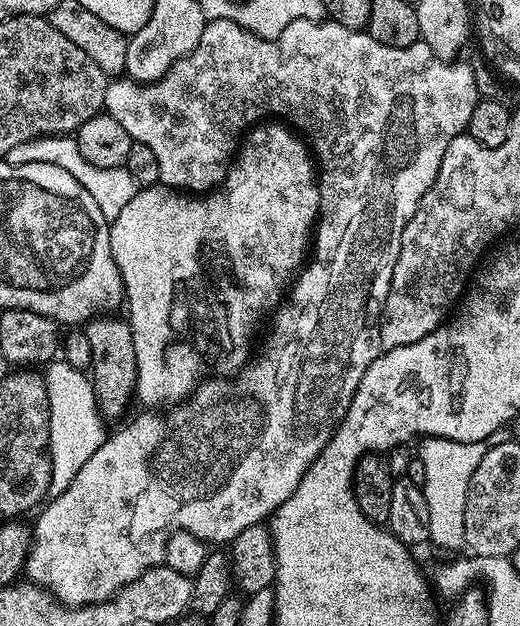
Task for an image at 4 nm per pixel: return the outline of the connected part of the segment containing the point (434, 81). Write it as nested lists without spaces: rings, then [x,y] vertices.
[[[211,19],[206,22],[204,33],[201,35],[200,41],[196,47],[187,57],[181,58],[159,81],[154,81],[151,84],[140,84],[135,80],[130,79],[115,79],[108,82],[105,91],[105,103],[103,104],[104,112],[108,113],[111,118],[116,119],[117,123],[121,123],[121,127],[125,127],[125,131],[129,131],[132,141],[140,141],[145,143],[145,147],[150,147],[153,150],[153,155],[157,155],[157,167],[161,167],[161,175],[159,176],[162,184],[176,190],[176,191],[190,191],[192,194],[199,195],[204,191],[214,190],[216,187],[222,186],[227,179],[227,171],[231,168],[231,162],[236,156],[237,150],[241,144],[241,138],[254,126],[256,123],[262,122],[264,119],[286,119],[296,130],[304,129],[307,132],[306,140],[309,142],[310,148],[313,150],[314,160],[317,162],[317,180],[319,183],[319,220],[317,228],[313,233],[313,256],[306,262],[305,268],[300,272],[299,276],[295,278],[290,290],[289,296],[274,310],[273,318],[275,322],[271,325],[271,334],[267,337],[267,353],[263,353],[259,358],[248,360],[247,364],[239,370],[237,376],[234,378],[235,385],[227,385],[231,383],[215,383],[219,385],[211,386],[203,383],[196,388],[195,392],[187,398],[186,401],[176,404],[175,409],[168,417],[139,417],[136,421],[128,423],[124,429],[119,429],[115,434],[108,436],[104,440],[103,446],[97,451],[93,452],[92,458],[79,471],[69,483],[68,489],[64,493],[57,494],[50,498],[49,503],[43,509],[43,514],[36,519],[33,524],[33,540],[31,542],[31,551],[27,554],[27,564],[25,566],[25,573],[32,582],[49,590],[58,600],[74,607],[76,605],[96,605],[98,601],[106,601],[108,597],[114,597],[123,586],[136,581],[138,577],[145,572],[146,569],[152,568],[160,560],[161,554],[164,550],[165,534],[168,531],[182,531],[184,533],[192,533],[197,540],[210,543],[210,541],[223,541],[223,543],[230,543],[237,535],[241,535],[241,531],[245,531],[249,527],[266,522],[268,518],[274,514],[277,507],[281,507],[281,503],[285,503],[285,499],[289,499],[289,495],[293,495],[293,491],[297,487],[297,483],[301,483],[301,479],[305,475],[305,471],[310,467],[317,455],[329,443],[331,436],[335,434],[335,428],[339,425],[339,420],[349,411],[349,403],[353,399],[353,395],[357,391],[357,387],[361,383],[361,375],[365,375],[365,371],[369,367],[369,363],[373,363],[378,359],[381,352],[379,344],[379,318],[383,315],[383,308],[387,305],[387,297],[391,293],[391,284],[393,283],[393,267],[397,267],[397,259],[401,255],[401,235],[405,231],[405,227],[409,223],[409,219],[413,219],[413,215],[417,211],[417,207],[421,203],[421,199],[425,195],[425,191],[429,191],[429,187],[433,187],[433,183],[437,179],[437,171],[441,167],[441,159],[445,159],[445,151],[449,147],[449,143],[453,143],[455,137],[460,136],[466,130],[469,123],[469,115],[473,115],[473,107],[481,100],[481,93],[479,93],[479,85],[475,82],[475,73],[467,65],[451,65],[455,63],[448,63],[444,58],[439,57],[432,51],[429,46],[422,41],[422,39],[415,42],[409,47],[389,47],[377,43],[377,39],[373,39],[371,34],[366,31],[358,29],[350,29],[349,27],[341,27],[341,23],[324,19],[321,21],[309,21],[307,19],[299,19],[293,23],[289,23],[289,27],[285,27],[285,31],[281,31],[279,37],[259,37],[256,33],[251,33],[244,29],[238,21],[234,19]]]

